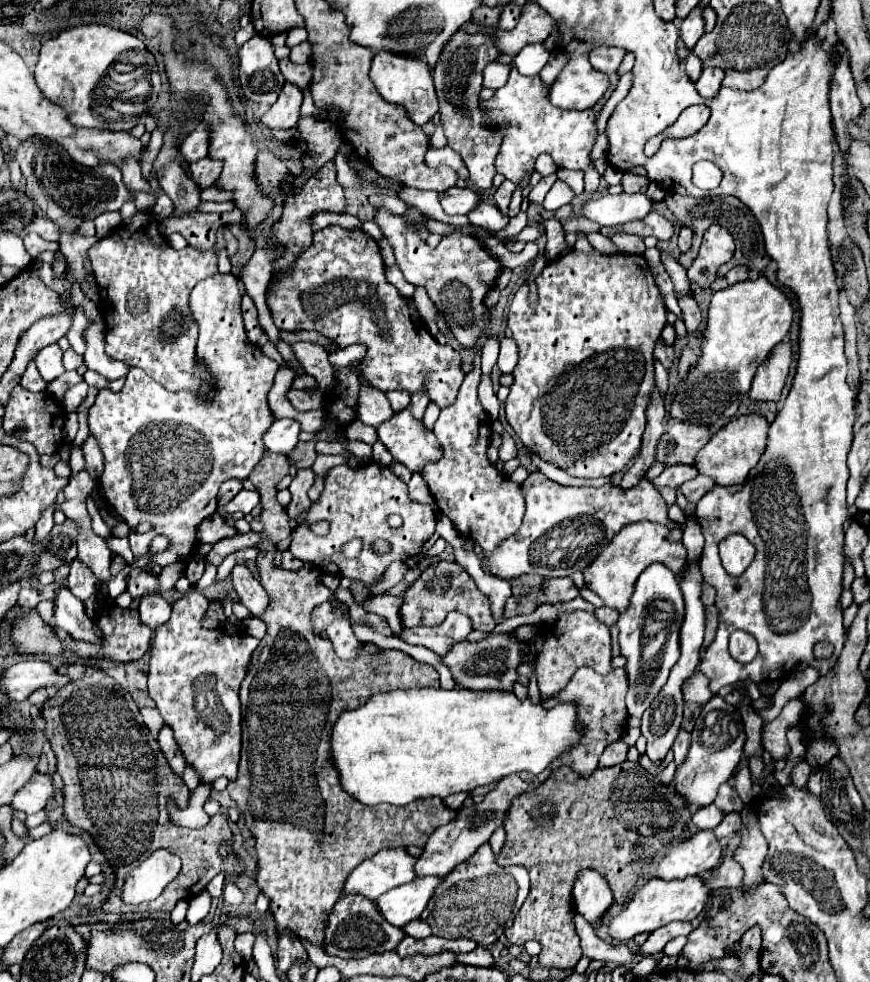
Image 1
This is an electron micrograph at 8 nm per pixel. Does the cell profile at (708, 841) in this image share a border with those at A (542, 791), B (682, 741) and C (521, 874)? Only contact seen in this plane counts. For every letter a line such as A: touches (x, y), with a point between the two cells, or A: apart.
A: touches (672, 843)
B: apart
C: apart

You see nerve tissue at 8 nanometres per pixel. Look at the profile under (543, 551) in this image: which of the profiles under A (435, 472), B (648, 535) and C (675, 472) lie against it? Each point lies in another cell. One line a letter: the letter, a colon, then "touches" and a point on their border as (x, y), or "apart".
A: touches (519, 526)
B: touches (619, 531)
C: touches (653, 486)

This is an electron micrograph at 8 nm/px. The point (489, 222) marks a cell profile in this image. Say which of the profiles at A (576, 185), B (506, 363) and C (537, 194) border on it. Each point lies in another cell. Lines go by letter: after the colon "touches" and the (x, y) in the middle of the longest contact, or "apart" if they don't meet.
A: apart
B: apart
C: apart

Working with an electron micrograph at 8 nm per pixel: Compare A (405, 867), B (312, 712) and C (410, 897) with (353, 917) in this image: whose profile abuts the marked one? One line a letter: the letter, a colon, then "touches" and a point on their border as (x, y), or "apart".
A: touches (360, 896)
B: touches (327, 921)
C: touches (384, 917)

